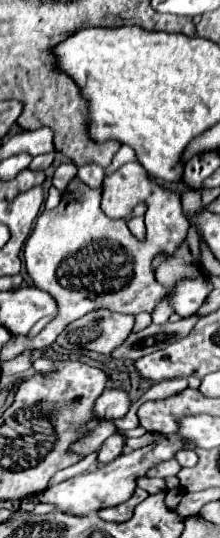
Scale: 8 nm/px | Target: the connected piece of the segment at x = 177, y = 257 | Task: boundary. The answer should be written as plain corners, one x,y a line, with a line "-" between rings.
190,226
185,241
174,251
166,263
156,269
156,281
166,289
174,289
184,279
196,279
202,275
202,255
199,250
199,239
195,227

